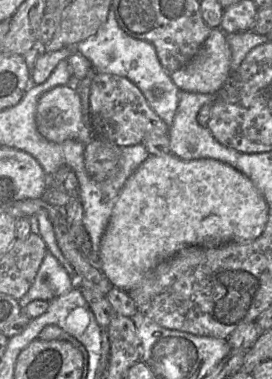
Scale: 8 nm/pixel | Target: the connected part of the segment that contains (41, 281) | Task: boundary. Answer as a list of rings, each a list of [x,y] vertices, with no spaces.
[[[46,252],[32,285],[18,303],[24,309],[34,300],[49,302],[67,294],[72,287],[73,277],[50,252]]]

